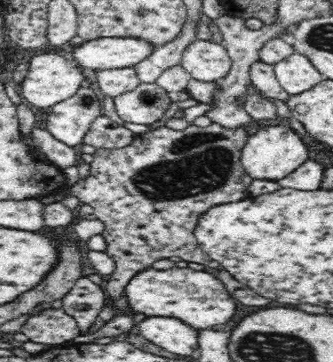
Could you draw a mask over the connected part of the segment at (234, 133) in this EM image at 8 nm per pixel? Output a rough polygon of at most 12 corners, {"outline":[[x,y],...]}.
{"outline":[[164,126],[68,186],[115,271],[92,335],[157,260],[220,268],[198,216],[248,198],[244,126]]}

